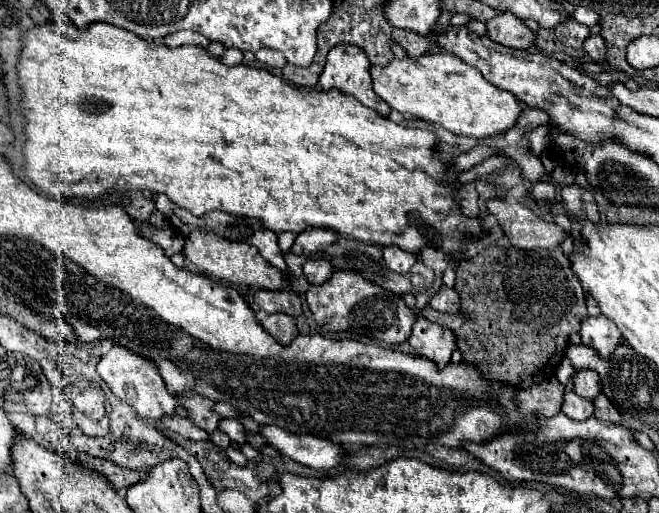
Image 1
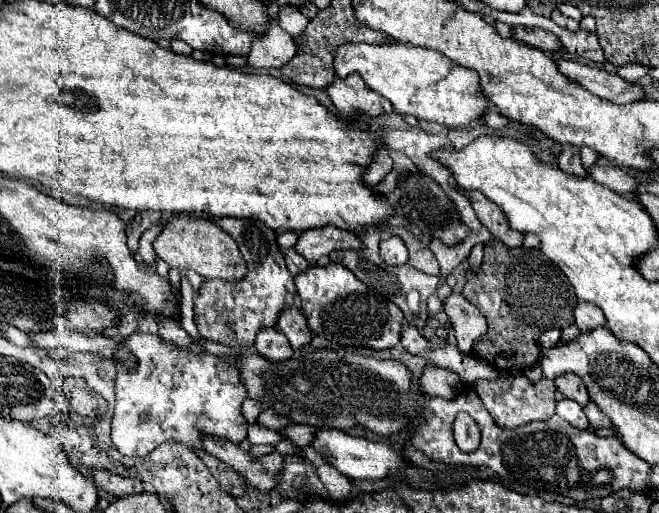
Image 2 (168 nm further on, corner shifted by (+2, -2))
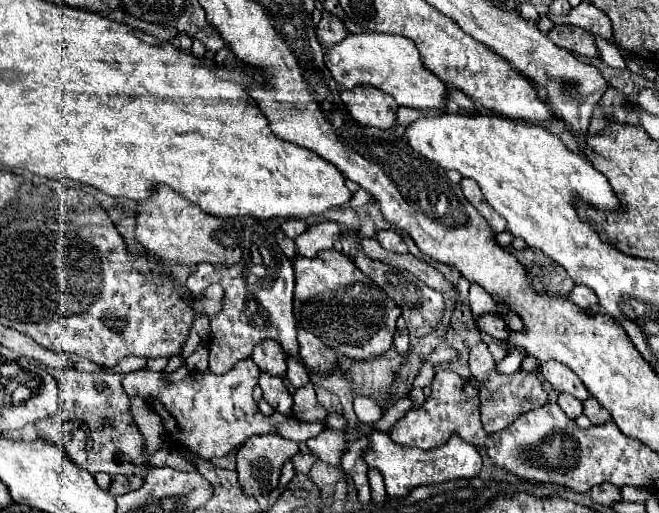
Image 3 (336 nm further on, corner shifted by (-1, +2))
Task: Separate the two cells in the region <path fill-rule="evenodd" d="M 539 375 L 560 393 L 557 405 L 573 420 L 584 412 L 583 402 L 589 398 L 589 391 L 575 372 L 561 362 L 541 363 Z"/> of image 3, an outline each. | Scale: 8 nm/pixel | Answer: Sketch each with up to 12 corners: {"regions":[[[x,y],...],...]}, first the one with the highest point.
{"regions":[[[561,362],[541,363],[539,375],[581,403],[589,391]],[[560,393],[556,404],[573,420],[584,412],[583,403]]]}

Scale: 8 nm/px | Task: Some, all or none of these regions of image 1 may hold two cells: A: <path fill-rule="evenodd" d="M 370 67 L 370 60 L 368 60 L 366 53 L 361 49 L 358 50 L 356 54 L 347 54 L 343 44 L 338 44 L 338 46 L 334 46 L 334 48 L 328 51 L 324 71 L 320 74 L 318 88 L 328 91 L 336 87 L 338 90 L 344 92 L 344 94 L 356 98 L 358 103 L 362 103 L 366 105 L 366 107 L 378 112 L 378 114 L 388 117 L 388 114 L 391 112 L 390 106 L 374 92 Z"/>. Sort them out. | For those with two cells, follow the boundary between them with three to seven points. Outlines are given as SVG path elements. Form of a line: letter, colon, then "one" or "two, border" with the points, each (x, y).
A: one

